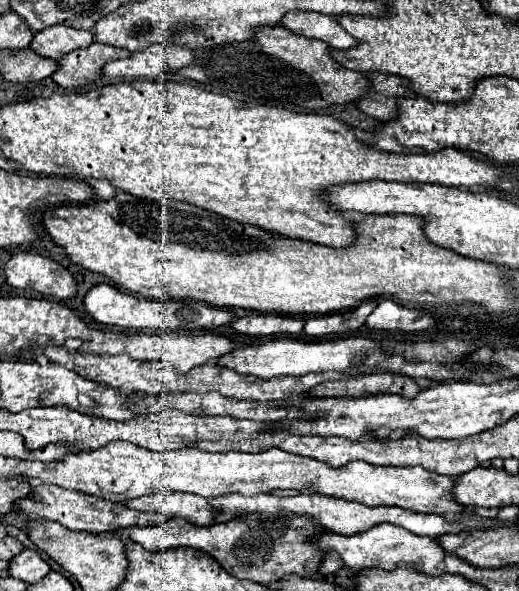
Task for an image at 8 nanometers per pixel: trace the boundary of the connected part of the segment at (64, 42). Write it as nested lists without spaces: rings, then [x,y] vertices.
[[[52,25],[32,39],[32,49],[42,55],[60,61],[74,49],[84,49],[94,43],[94,33],[84,29],[72,29],[68,25]]]

